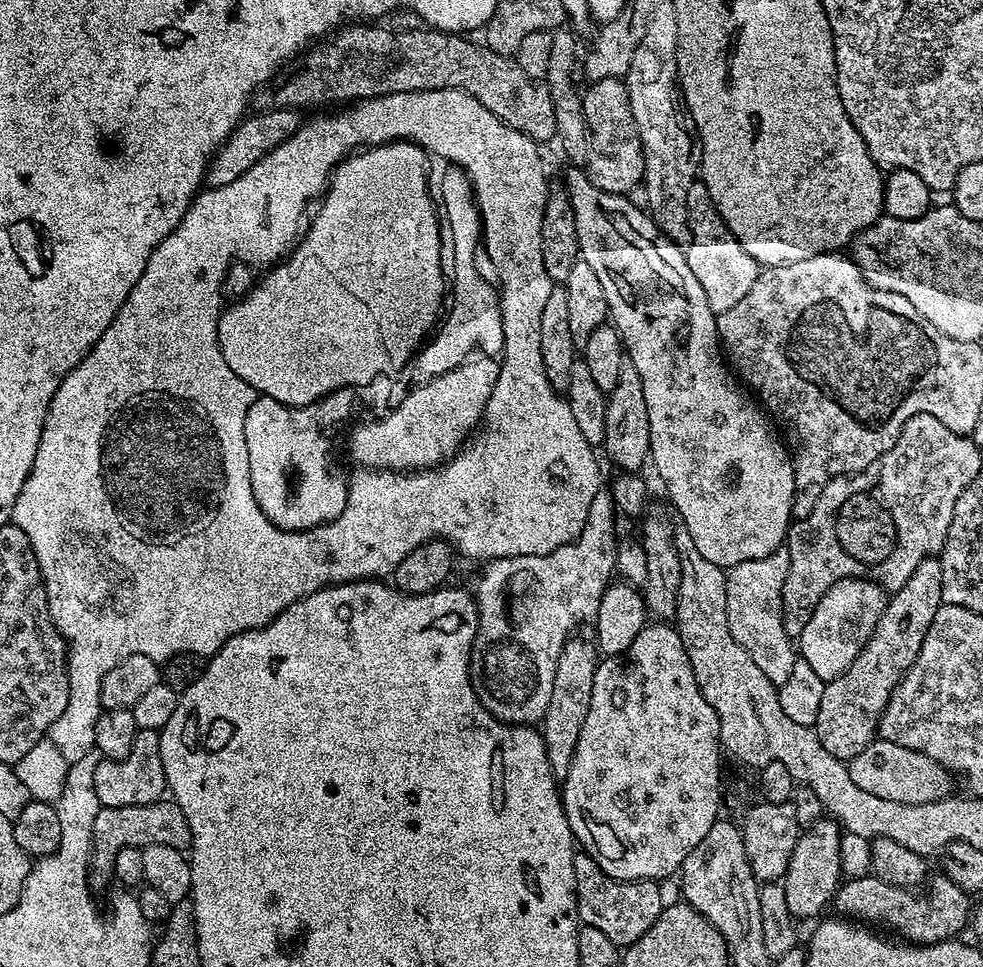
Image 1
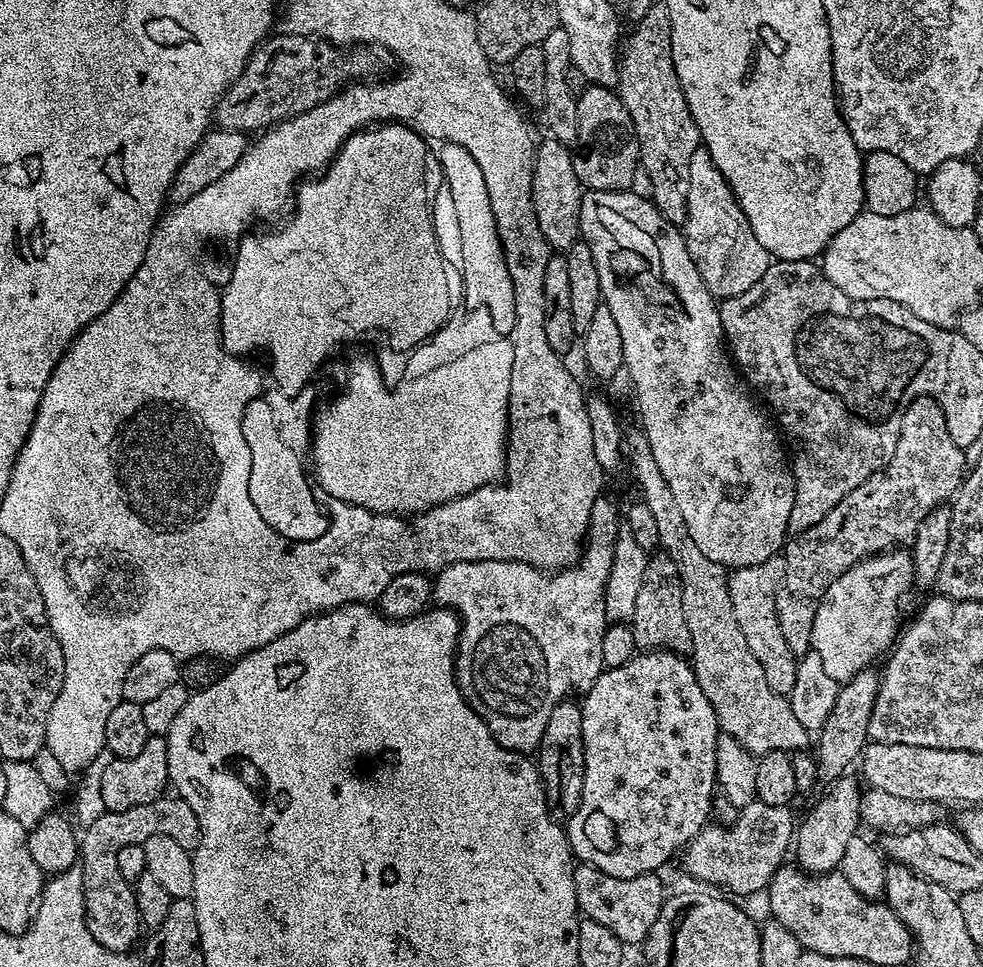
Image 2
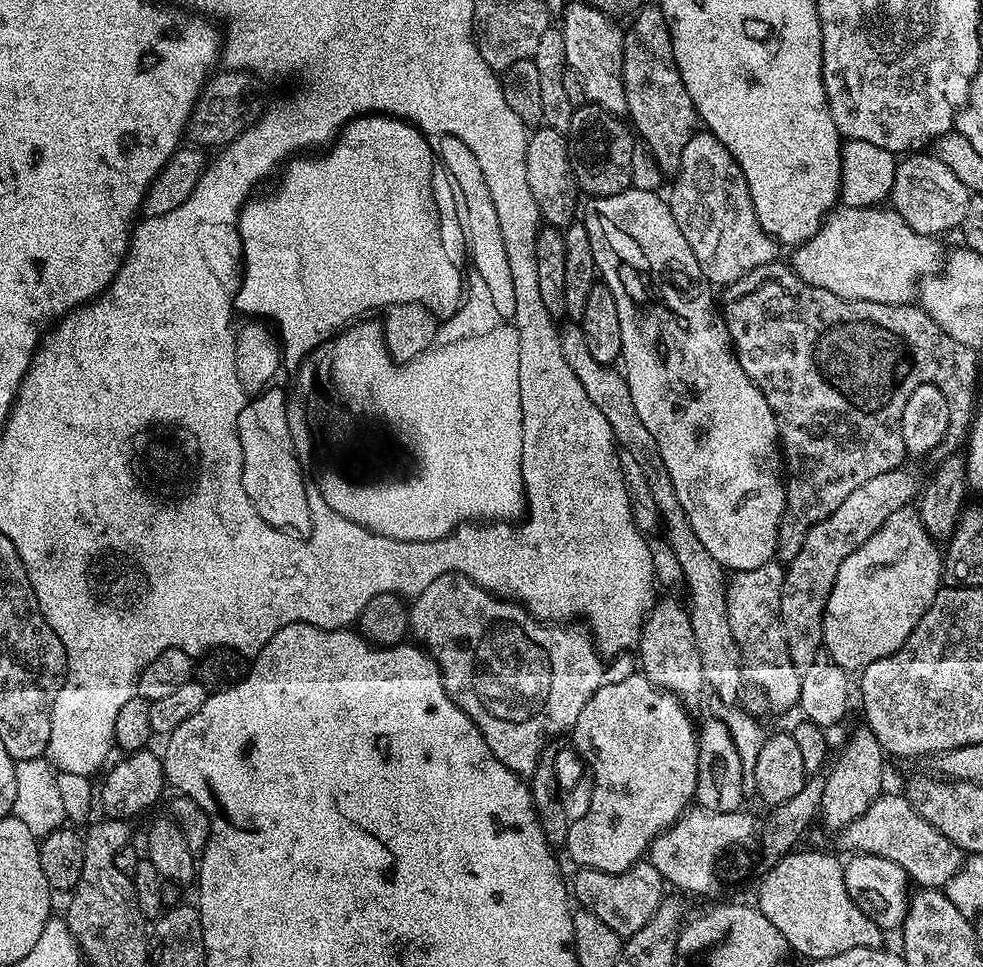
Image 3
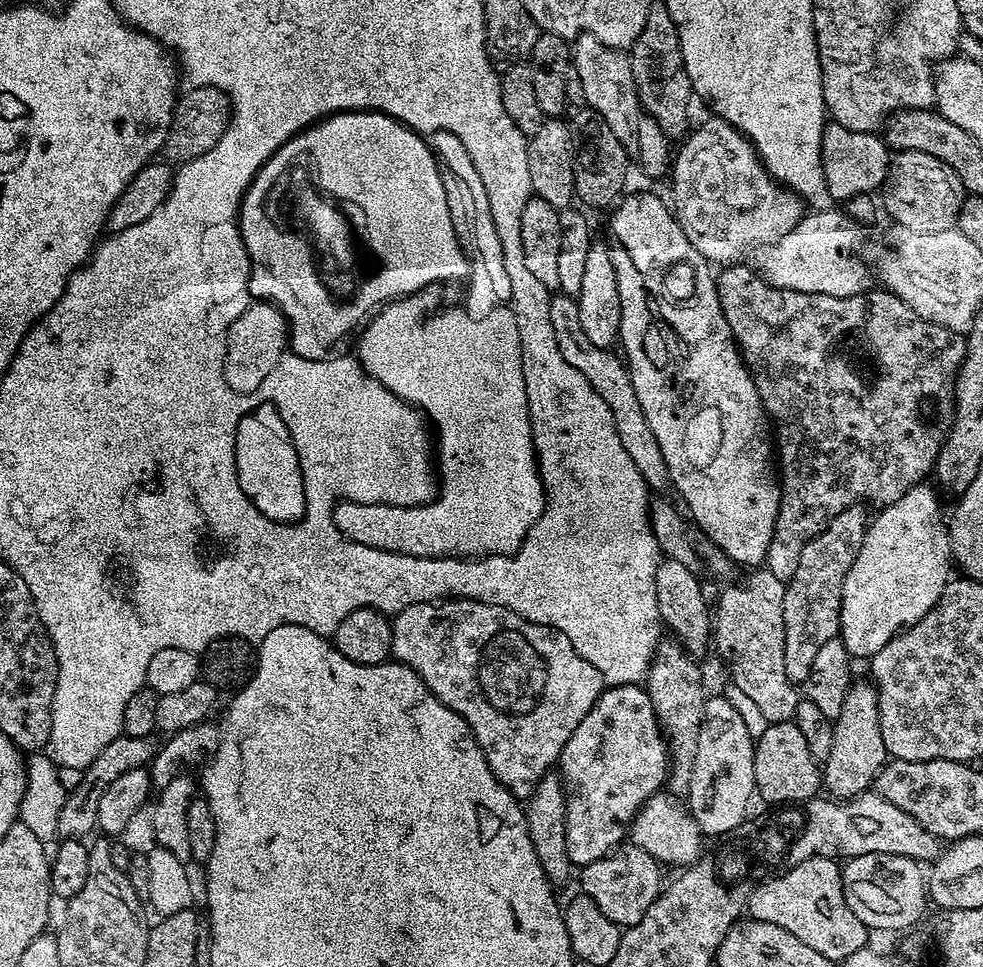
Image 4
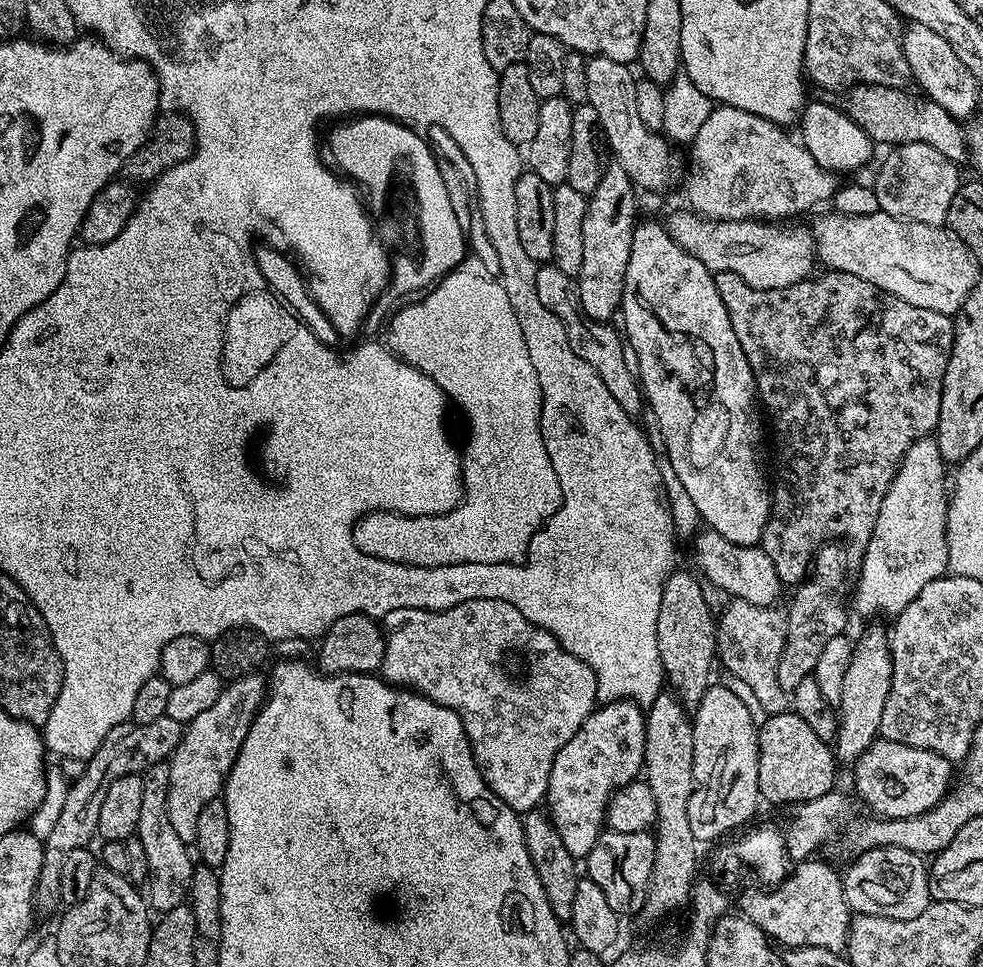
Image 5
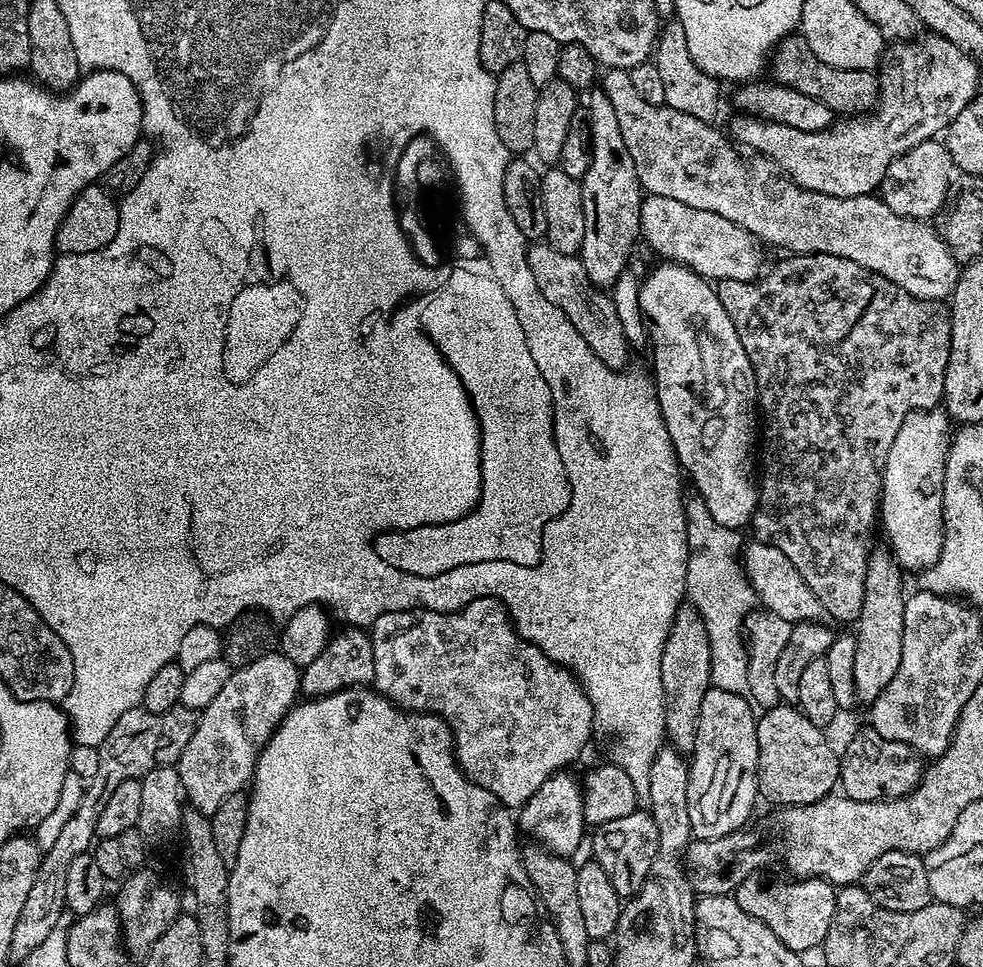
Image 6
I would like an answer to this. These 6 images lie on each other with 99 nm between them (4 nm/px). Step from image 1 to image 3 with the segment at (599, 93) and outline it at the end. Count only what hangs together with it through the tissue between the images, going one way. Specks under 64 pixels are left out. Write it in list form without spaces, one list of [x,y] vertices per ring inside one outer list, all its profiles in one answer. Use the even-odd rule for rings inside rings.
[[[584,102],[572,113],[566,139],[572,173],[581,193],[589,192],[587,195],[592,198],[613,196],[632,187],[631,163],[638,144],[633,129],[621,117],[610,114],[597,104]]]

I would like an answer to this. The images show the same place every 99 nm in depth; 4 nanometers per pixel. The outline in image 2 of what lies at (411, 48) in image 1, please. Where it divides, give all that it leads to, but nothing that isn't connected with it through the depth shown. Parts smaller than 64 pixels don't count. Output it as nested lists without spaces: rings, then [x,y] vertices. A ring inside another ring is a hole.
[[[269,35],[256,45],[236,81],[220,96],[214,113],[217,129],[243,134],[267,130],[273,124],[314,110],[314,106],[337,96],[353,82],[383,77],[387,73],[384,71],[388,68],[388,60],[390,64],[389,53],[379,44],[365,42],[341,46],[315,36],[276,35]]]

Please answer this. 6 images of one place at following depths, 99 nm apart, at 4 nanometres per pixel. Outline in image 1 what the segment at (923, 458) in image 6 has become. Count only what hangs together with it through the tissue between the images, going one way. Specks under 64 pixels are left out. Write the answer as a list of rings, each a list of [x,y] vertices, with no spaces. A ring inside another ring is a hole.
[[[871,579],[839,580],[822,594],[810,622],[798,638],[798,652],[802,659],[825,682],[841,676],[864,649],[878,618],[884,613],[886,593],[879,583]]]

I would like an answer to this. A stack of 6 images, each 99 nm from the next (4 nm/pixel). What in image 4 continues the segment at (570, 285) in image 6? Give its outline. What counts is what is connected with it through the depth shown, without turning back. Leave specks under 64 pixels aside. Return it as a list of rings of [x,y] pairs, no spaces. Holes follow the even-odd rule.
[[[563,294],[552,296],[552,301],[550,302],[550,322],[554,322],[556,337],[560,339],[560,348],[564,351],[566,362],[570,362],[570,366],[574,366],[574,370],[582,373],[590,382],[590,386],[594,386],[598,398],[602,398],[602,402],[606,402],[606,406],[610,406],[610,414],[614,418],[614,426],[618,430],[618,438],[622,438],[622,446],[626,446],[626,454],[630,454],[630,458],[634,461],[634,466],[638,466],[638,472],[642,474],[642,478],[648,484],[649,489],[656,494],[667,493],[664,491],[669,491],[670,481],[666,458],[662,458],[662,446],[658,446],[658,438],[654,438],[654,430],[650,430],[650,422],[646,422],[646,414],[642,414],[642,402],[638,402],[638,394],[634,394],[634,382],[631,374],[628,372],[627,363],[619,355],[616,357],[615,351],[594,346],[588,341],[586,334],[582,334],[582,322],[578,322],[578,306],[573,297]]]

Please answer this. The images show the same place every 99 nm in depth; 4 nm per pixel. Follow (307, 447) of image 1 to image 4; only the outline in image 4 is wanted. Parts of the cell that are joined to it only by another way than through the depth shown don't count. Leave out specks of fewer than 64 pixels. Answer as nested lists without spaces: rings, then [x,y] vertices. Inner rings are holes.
[[[272,403],[255,405],[239,420],[235,432],[235,464],[239,485],[254,502],[256,511],[268,518],[294,518],[302,510],[304,484],[301,464],[290,445],[292,442],[285,422]]]

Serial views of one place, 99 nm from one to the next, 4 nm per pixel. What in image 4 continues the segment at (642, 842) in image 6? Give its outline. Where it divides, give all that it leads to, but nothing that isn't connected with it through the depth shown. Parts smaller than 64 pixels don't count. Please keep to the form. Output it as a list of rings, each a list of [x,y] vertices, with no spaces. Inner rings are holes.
[[[625,842],[598,858],[598,862],[590,862],[579,869],[579,891],[598,902],[598,910],[602,910],[602,914],[606,914],[610,922],[625,930],[641,921],[650,904],[660,896],[660,871],[661,865],[649,852],[642,850],[637,844]]]

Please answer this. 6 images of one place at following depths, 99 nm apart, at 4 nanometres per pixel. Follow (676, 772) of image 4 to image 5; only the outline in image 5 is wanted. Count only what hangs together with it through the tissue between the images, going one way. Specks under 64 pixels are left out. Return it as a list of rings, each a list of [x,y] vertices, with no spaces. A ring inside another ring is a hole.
[[[661,690],[658,698],[647,707],[644,722],[644,767],[642,779],[650,786],[650,794],[654,794],[656,807],[656,822],[654,835],[656,838],[656,853],[654,854],[654,870],[648,887],[648,897],[644,903],[643,919],[660,920],[671,914],[675,908],[682,909],[689,903],[693,885],[698,880],[696,874],[696,848],[698,841],[694,838],[694,830],[690,830],[690,794],[694,778],[694,738],[692,737],[692,721],[689,709],[668,690]]]

